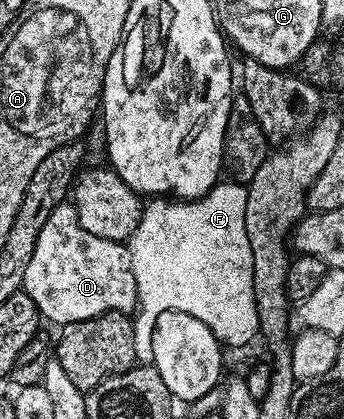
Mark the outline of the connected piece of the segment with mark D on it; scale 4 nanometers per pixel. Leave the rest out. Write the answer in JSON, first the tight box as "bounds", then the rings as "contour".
{"bounds":[22,202,136,326],"contour":[[[65,202],[54,206],[54,214],[46,218],[42,234],[34,246],[30,266],[26,266],[26,278],[22,289],[32,299],[45,321],[55,326],[82,322],[86,318],[101,316],[107,312],[131,313],[136,308],[136,283],[127,247],[121,241],[98,238],[80,225],[75,203]]]}

